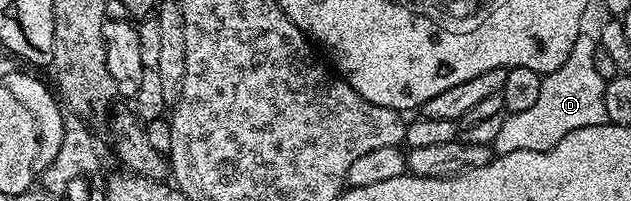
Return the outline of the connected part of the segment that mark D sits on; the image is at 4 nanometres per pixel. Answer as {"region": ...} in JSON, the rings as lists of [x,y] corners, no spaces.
{"region":[[[589,32],[579,34],[576,44],[572,44],[572,52],[568,52],[568,60],[556,68],[556,72],[545,75],[540,84],[540,97],[528,112],[507,114],[500,132],[496,132],[492,143],[495,155],[508,152],[540,152],[551,150],[568,132],[576,132],[576,128],[592,128],[603,126],[606,120],[604,108],[604,92],[607,81],[596,72],[596,52],[599,43]]]}

